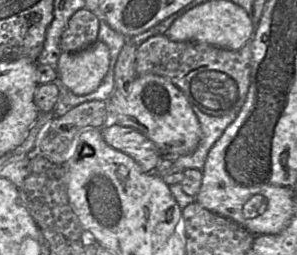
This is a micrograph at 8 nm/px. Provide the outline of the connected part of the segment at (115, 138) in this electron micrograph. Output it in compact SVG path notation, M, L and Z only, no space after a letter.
M114 124L101 132L109 146L132 157L145 172L153 173L163 158L157 146L134 128Z

